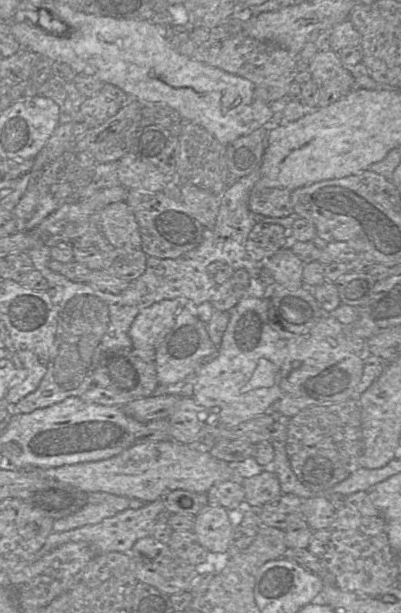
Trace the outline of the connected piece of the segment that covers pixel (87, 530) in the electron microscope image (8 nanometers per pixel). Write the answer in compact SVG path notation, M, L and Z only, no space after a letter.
M161 499L145 503L138 509L125 509L113 517L106 518L94 525L85 525L64 532L53 531L46 539L43 547L35 554L35 561L50 553L59 546L69 542L86 542L91 546L95 555L109 552L130 553L134 544L141 538L152 536L154 525L157 523L157 515L164 511Z

